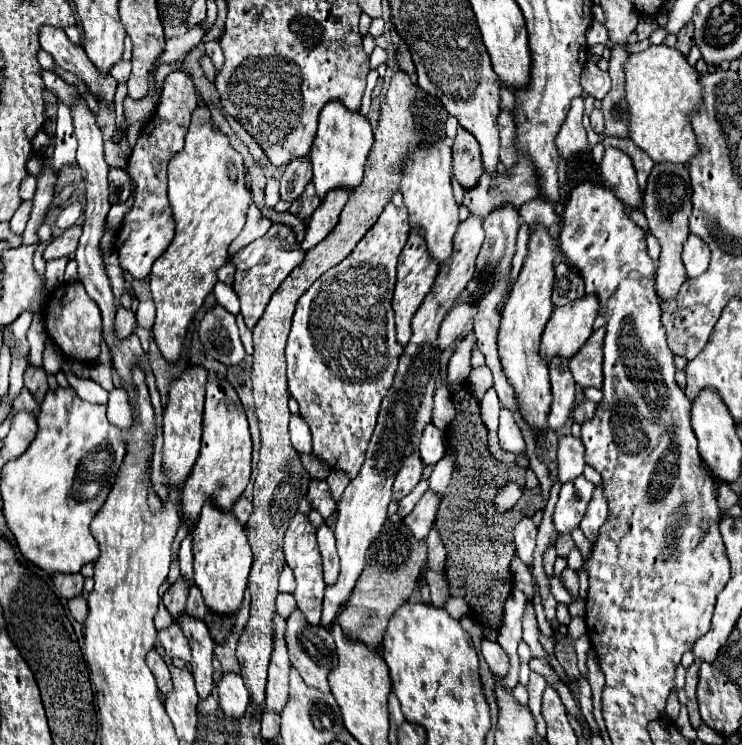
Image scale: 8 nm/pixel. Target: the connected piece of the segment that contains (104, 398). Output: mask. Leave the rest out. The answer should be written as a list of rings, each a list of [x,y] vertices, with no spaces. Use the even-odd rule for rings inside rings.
[[[62,362],[62,372],[66,374],[66,378],[68,378],[68,382],[70,382],[70,388],[72,388],[82,400],[92,402],[92,404],[106,404],[106,402],[108,402],[108,392],[106,392],[100,384],[96,384],[94,380],[76,378],[74,372],[72,372],[72,368],[70,368],[66,362]]]

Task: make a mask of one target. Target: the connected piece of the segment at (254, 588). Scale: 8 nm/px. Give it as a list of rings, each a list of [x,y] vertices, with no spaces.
[[[402,70],[394,72],[390,80],[390,88],[380,104],[378,128],[374,130],[374,146],[368,154],[364,180],[358,188],[350,192],[350,198],[340,214],[334,230],[312,250],[306,252],[306,258],[288,278],[280,284],[280,290],[270,298],[268,310],[264,310],[260,322],[254,326],[254,366],[252,366],[252,394],[256,404],[256,416],[260,422],[260,460],[258,460],[258,476],[254,480],[254,512],[246,524],[248,542],[252,546],[254,564],[250,570],[248,590],[252,594],[252,610],[250,620],[238,642],[238,662],[242,670],[242,678],[252,696],[252,706],[264,706],[264,690],[266,690],[266,672],[272,654],[272,618],[276,614],[276,596],[278,596],[278,576],[284,568],[284,552],[282,538],[288,528],[290,518],[296,514],[300,500],[308,492],[310,476],[304,470],[298,452],[290,444],[288,434],[288,384],[286,384],[286,362],[284,362],[284,346],[290,330],[290,320],[296,308],[298,298],[312,286],[316,278],[320,278],[328,268],[336,266],[344,260],[350,250],[362,240],[362,234],[372,228],[378,220],[384,206],[390,202],[392,194],[400,188],[402,164],[410,150],[416,150],[420,142],[432,142],[444,138],[444,124],[448,112],[438,98],[426,94],[416,86],[410,76]]]

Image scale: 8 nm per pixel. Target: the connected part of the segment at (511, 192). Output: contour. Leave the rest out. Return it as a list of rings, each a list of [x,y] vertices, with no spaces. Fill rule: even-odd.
[[[522,156],[506,174],[482,174],[478,186],[466,190],[464,206],[472,216],[484,218],[484,214],[490,214],[496,206],[504,206],[504,202],[512,202],[518,210],[536,196],[538,180],[534,166]]]

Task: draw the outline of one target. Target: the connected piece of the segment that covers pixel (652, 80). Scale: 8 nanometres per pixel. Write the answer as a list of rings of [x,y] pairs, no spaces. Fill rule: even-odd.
[[[660,44],[638,54],[630,54],[628,62],[624,64],[624,74],[626,102],[630,112],[630,140],[654,162],[690,162],[692,154],[698,152],[698,142],[688,118],[700,106],[702,88],[698,84],[698,72],[676,48]]]

